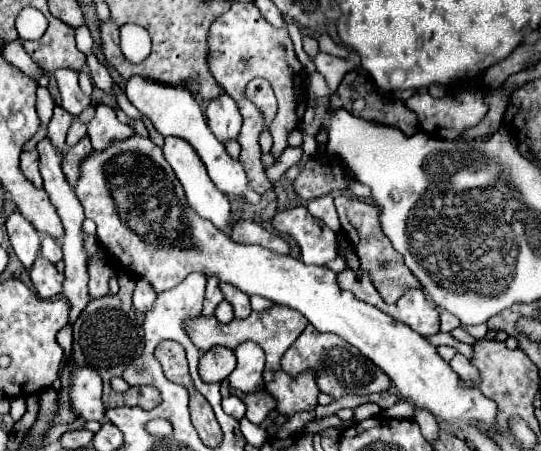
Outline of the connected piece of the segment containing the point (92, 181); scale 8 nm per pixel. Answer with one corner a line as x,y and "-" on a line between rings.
133,133
107,149
93,149
81,161
73,191
85,209
85,217
97,223
97,239
103,251
123,265
123,269
131,267
131,275
145,279
155,293
175,287
193,271
217,277
247,295
261,295
299,311
319,331
339,335
381,367
391,377
399,395
407,397
417,409
427,409
445,421
459,419
471,427
477,421
495,425
497,405
493,401
479,389
459,387
457,373
437,355
425,337
377,307
359,301
351,291
343,291
335,271
305,265
295,257
277,255
261,245
233,243
211,221
197,217
189,209
163,151
151,139

